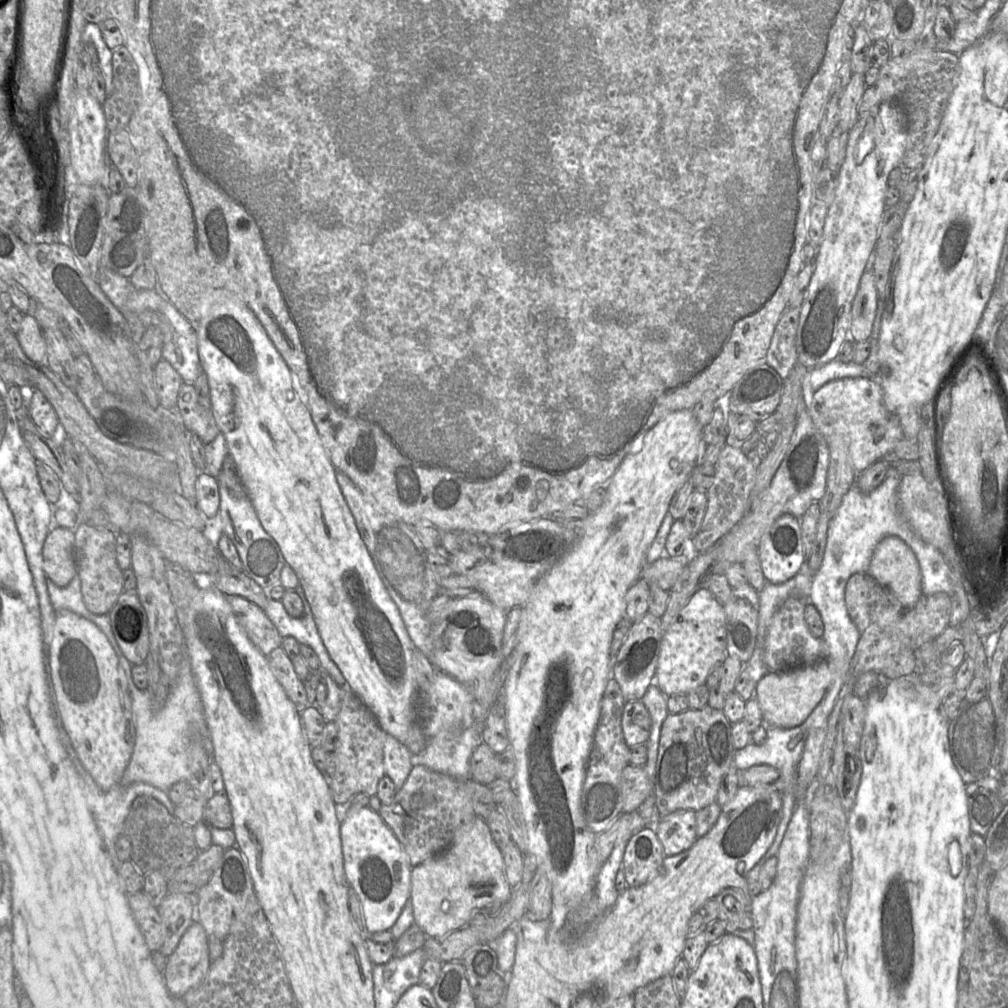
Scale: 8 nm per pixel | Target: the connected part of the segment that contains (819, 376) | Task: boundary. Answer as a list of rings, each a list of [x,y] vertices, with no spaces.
[[[838,359],[809,370],[809,381],[812,389],[816,391],[824,384],[843,378],[869,378],[864,364],[855,362],[843,363]]]

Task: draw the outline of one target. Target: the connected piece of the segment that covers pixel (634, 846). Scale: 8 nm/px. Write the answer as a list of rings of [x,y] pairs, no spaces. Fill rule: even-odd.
[[[644,827],[627,842],[622,869],[629,887],[647,883],[661,868],[666,855],[654,827]]]

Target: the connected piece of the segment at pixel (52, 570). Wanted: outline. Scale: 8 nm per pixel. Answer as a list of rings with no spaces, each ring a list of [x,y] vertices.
[[[70,528],[50,530],[42,549],[43,569],[58,587],[66,586],[78,574],[75,564],[75,531]]]

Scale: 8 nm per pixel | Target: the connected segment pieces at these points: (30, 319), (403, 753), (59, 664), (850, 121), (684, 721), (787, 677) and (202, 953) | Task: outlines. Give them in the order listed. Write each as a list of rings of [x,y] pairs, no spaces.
[[[23,313],[23,321],[16,332],[19,345],[32,362],[47,365],[47,347],[42,328],[30,313]]]
[[[387,735],[383,747],[383,762],[385,775],[388,776],[395,786],[396,792],[404,785],[411,769],[412,753],[396,738]]]
[[[59,610],[56,611],[51,641],[46,646],[46,665],[48,669],[49,684],[52,691],[54,706],[58,715],[60,726],[63,727],[66,734],[68,735],[80,763],[90,774],[96,784],[104,791],[111,789],[120,782],[123,773],[130,761],[136,739],[135,717],[132,710],[132,699],[128,689],[125,672],[115,651],[113,650],[103,632],[93,622],[74,612],[68,610]]]
[[[853,73],[849,84],[839,99],[839,124],[850,132],[859,119],[858,107],[866,89],[864,75]]]
[[[705,705],[701,709],[687,709],[681,713],[669,713],[664,720],[658,748],[654,776],[654,795],[660,817],[680,810],[699,811],[716,801],[722,777],[733,765],[734,746],[731,734],[732,723],[722,710]]]
[[[826,659],[781,671],[768,671],[757,683],[756,699],[763,722],[779,728],[801,725],[825,695],[833,682],[833,672]]]
[[[193,921],[175,951],[168,957],[163,971],[164,984],[172,997],[182,997],[200,985],[209,972],[208,936],[202,924]]]

